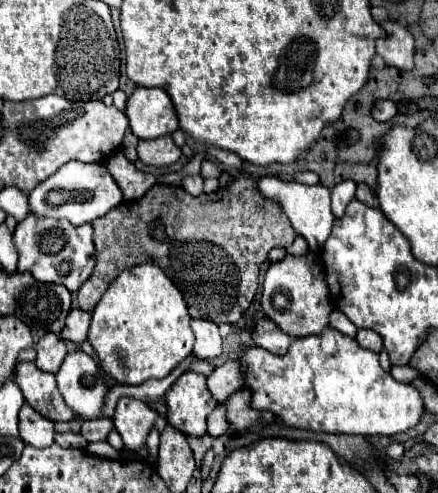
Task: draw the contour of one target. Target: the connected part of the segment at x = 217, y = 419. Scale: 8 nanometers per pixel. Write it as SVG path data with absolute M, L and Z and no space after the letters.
M218 406L210 418L208 418L208 434L210 436L222 436L230 430L230 422L226 420L226 408Z

